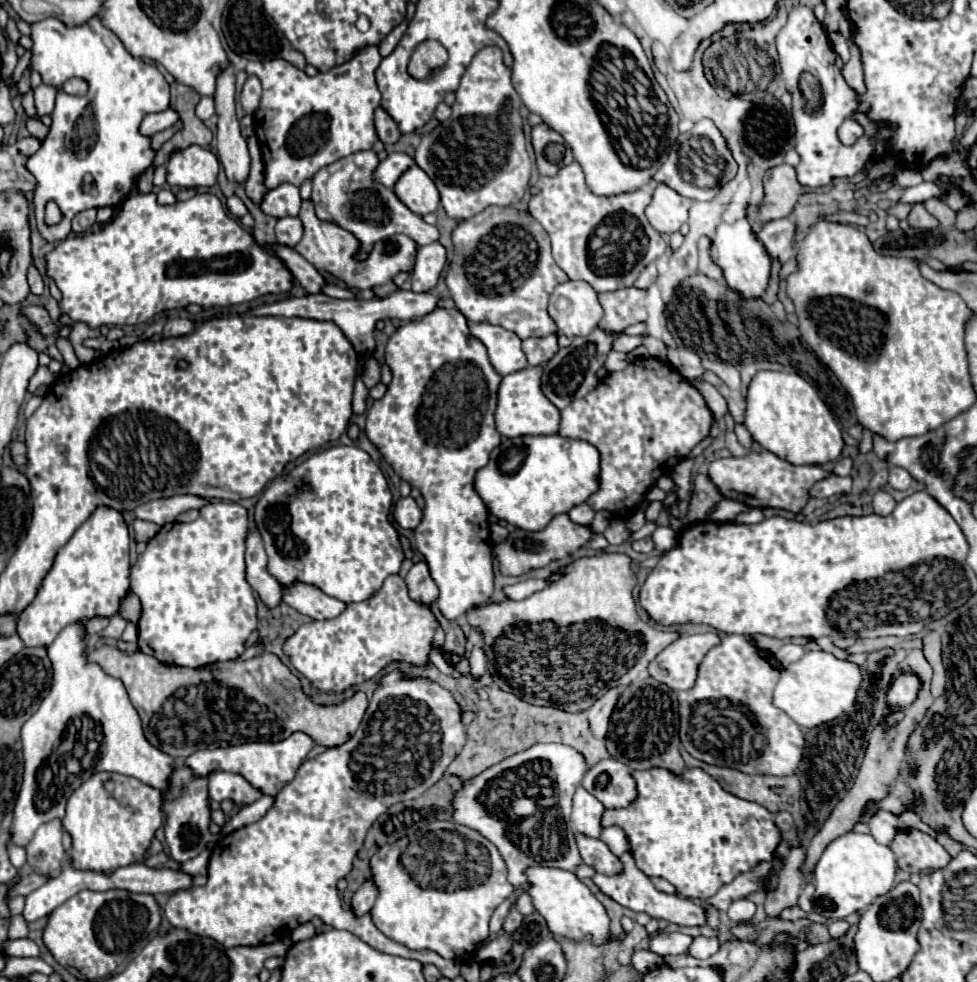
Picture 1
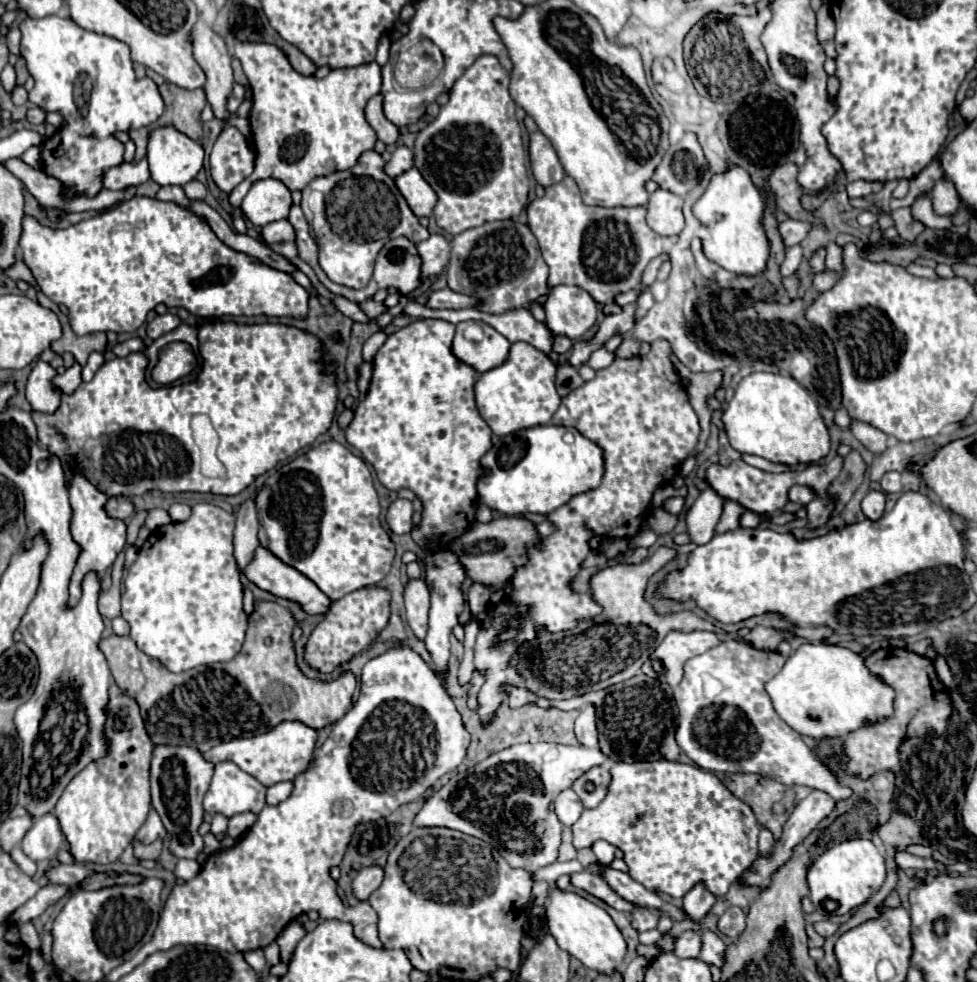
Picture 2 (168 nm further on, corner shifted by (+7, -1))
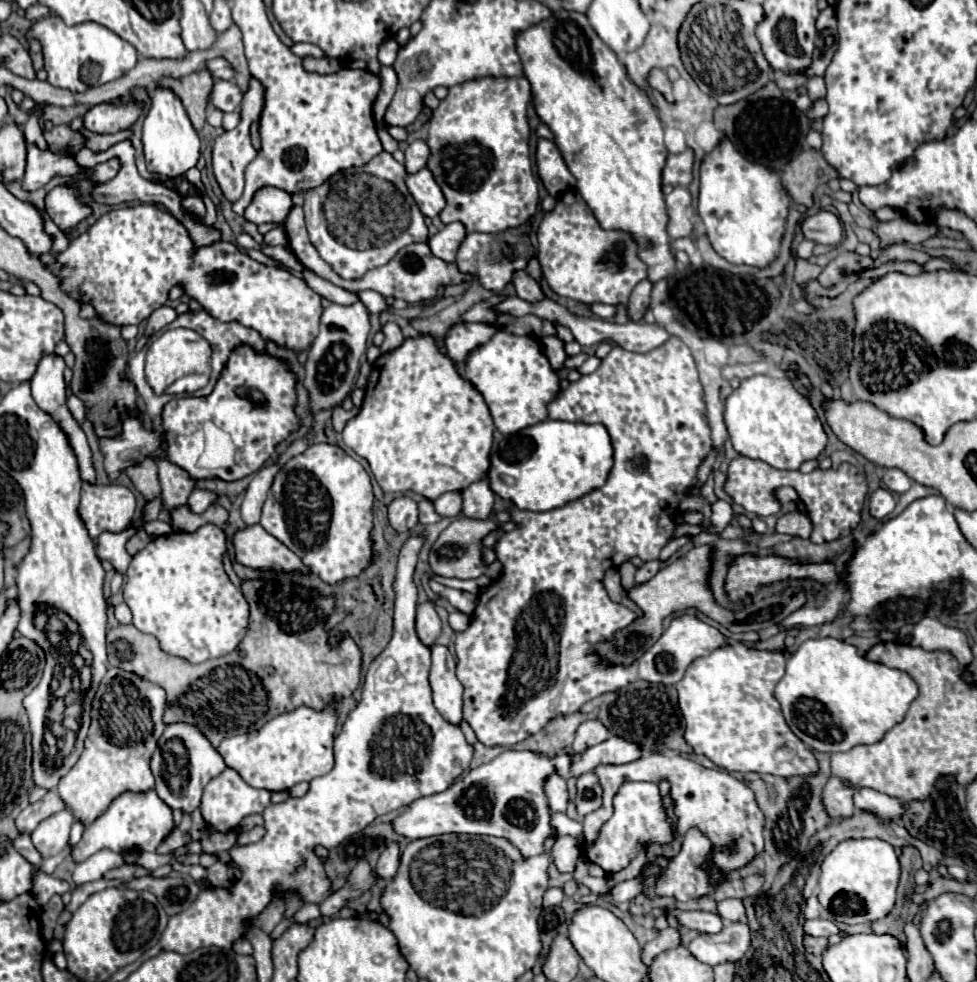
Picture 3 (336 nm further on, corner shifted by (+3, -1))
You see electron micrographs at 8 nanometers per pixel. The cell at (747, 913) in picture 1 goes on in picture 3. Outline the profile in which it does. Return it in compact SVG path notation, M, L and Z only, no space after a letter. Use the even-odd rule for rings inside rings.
M726 922L720 934L700 934L688 944L688 950L704 964L736 964L750 946L750 928L746 922Z

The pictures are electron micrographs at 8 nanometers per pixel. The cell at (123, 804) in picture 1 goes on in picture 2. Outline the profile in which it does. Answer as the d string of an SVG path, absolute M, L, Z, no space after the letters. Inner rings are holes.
M112 684L106 710L110 752L76 774L54 808L54 816L70 844L74 860L86 864L116 862L124 848L136 838L136 830L146 822L150 810L150 760L154 744L144 730L140 708Z

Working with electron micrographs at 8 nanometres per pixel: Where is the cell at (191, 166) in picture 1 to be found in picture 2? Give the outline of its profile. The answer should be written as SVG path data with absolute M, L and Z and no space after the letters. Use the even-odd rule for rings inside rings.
M158 128L148 140L148 164L152 180L160 186L184 186L204 166L204 150L198 142L174 128Z

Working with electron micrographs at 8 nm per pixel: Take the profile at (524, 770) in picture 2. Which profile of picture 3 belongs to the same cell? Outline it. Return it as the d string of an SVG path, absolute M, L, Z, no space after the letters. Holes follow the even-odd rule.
M608 738L606 742L588 748L582 754L558 754L554 758L534 754L534 752L516 752L504 750L498 758L488 764L482 764L462 778L458 778L448 790L432 794L428 798L418 798L400 812L392 826L396 834L416 840L440 834L488 834L508 838L526 858L536 856L544 850L544 840L554 834L550 826L550 808L544 794L544 780L556 770L562 778L580 776L592 772L600 764L628 764L642 756L640 746L624 738Z

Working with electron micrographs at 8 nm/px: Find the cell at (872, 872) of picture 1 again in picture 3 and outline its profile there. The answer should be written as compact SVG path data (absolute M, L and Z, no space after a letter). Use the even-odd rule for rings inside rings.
M844 840L822 862L820 904L834 920L846 924L868 924L884 918L896 902L900 864L894 848L884 840Z

